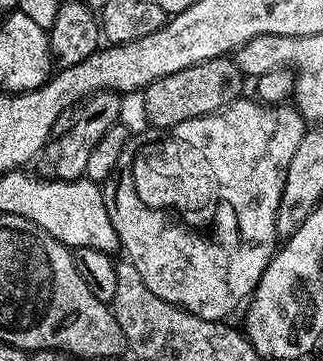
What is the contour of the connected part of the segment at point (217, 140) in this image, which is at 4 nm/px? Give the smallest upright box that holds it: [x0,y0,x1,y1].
[108,100,307,322]

